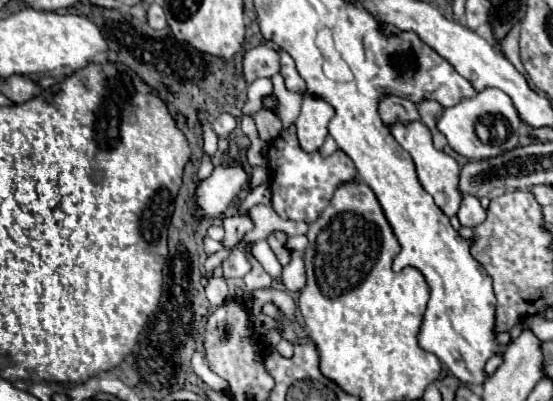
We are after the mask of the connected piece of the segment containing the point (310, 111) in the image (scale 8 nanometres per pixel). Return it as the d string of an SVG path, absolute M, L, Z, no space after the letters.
M306 94L300 116L296 118L296 130L300 146L306 152L314 152L328 136L328 122L334 116L334 108L318 96Z

